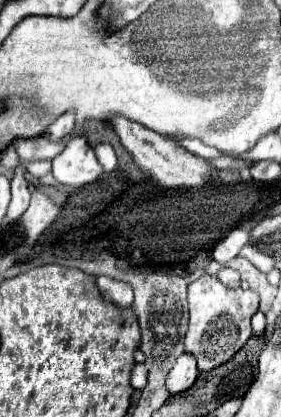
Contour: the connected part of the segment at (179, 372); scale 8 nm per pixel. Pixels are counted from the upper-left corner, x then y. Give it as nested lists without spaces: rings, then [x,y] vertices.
[[[183,353],[183,355],[175,361],[175,365],[171,367],[171,371],[169,371],[169,375],[167,375],[167,381],[165,381],[167,391],[169,391],[171,395],[177,395],[177,393],[187,391],[187,389],[195,383],[197,375],[199,375],[199,369],[197,369],[195,357]]]

